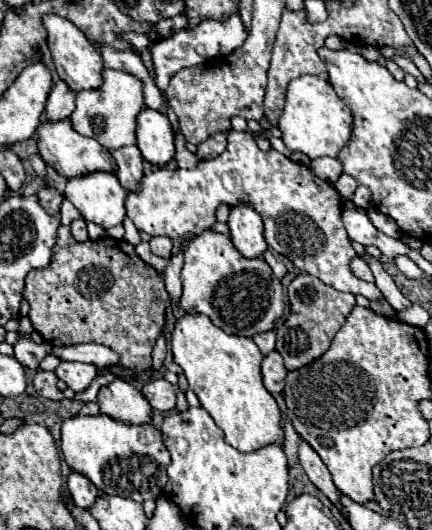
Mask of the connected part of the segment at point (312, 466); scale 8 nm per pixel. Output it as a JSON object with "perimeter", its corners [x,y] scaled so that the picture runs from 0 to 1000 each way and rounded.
{"perimeter":[[[697,828],[697,836],[692,836],[692,874],[697,874],[697,881],[706,885],[706,892],[715,896],[720,911],[725,911],[743,930],[752,930],[775,957],[789,960],[789,953],[785,953],[785,926],[780,926],[780,919],[775,919],[771,908],[766,908],[762,885],[757,885],[752,874],[743,870],[743,862],[729,855],[729,847],[725,847],[711,832],[701,832],[701,828]]]}

